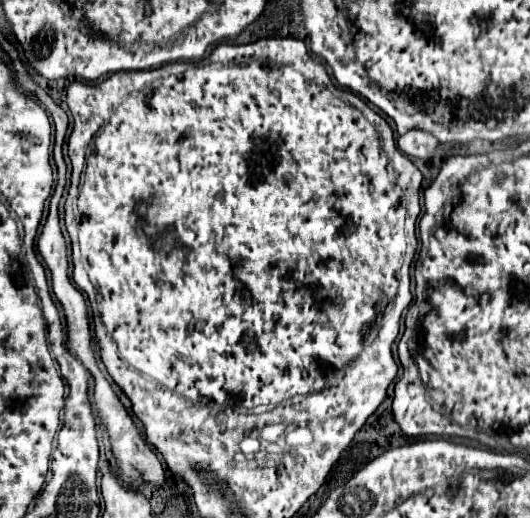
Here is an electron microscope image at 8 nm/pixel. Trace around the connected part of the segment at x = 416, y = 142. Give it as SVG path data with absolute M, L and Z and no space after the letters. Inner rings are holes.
M408 130L406 134L398 136L398 148L408 154L422 160L428 160L438 146L438 140L432 134L426 134L422 130Z

